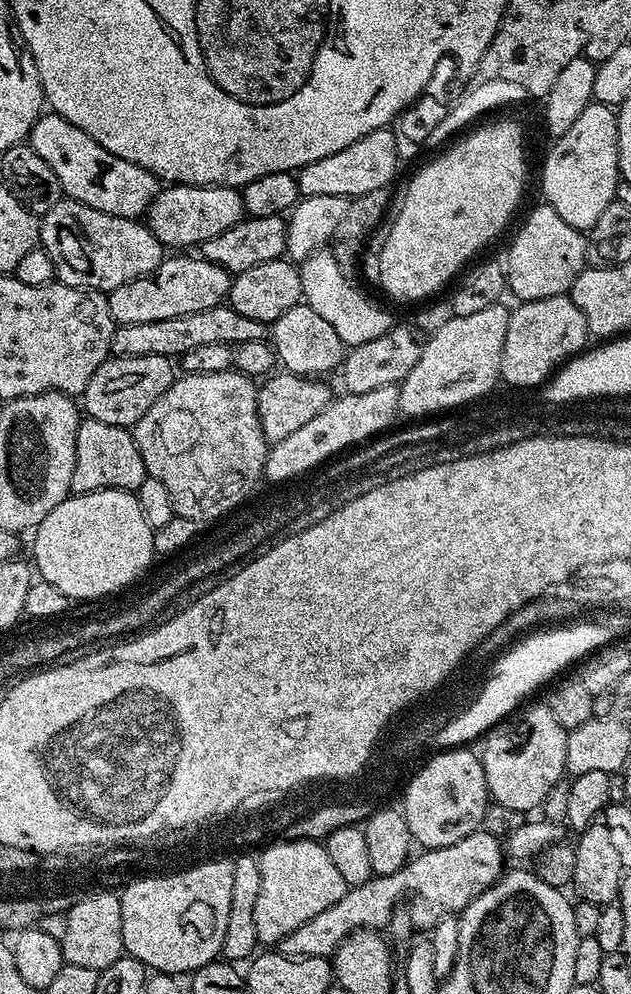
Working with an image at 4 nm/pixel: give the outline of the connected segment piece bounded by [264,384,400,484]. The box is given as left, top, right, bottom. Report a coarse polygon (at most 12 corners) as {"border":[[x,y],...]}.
{"border":[[399,385],[345,393],[269,447],[282,484],[387,431]]}

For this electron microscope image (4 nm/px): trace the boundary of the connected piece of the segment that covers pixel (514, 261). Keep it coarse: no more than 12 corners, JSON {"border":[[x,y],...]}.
{"border":[[541,203],[516,232],[506,288],[517,301],[571,293],[583,231]]}

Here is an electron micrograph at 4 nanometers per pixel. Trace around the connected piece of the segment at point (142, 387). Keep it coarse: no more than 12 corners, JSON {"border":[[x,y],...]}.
{"border":[[112,356],[82,394],[91,419],[131,429],[166,394],[166,356]]}

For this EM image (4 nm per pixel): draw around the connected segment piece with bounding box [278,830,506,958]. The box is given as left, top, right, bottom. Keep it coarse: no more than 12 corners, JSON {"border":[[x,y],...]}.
{"border":[[483,830],[417,851],[402,870],[351,885],[280,940],[284,956],[332,958],[403,908],[431,930],[506,871]]}

